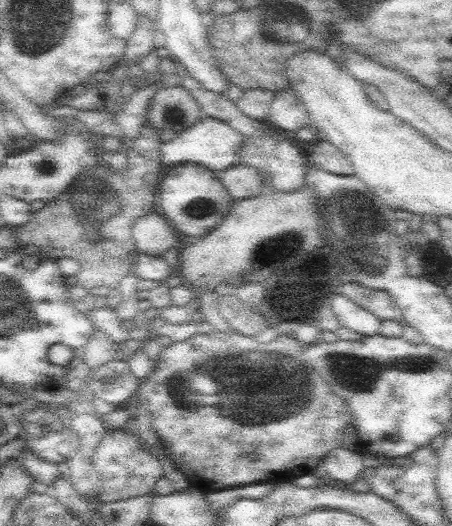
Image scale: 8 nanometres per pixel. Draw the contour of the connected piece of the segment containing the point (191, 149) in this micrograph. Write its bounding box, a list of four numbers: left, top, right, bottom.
[159,117,245,177]

